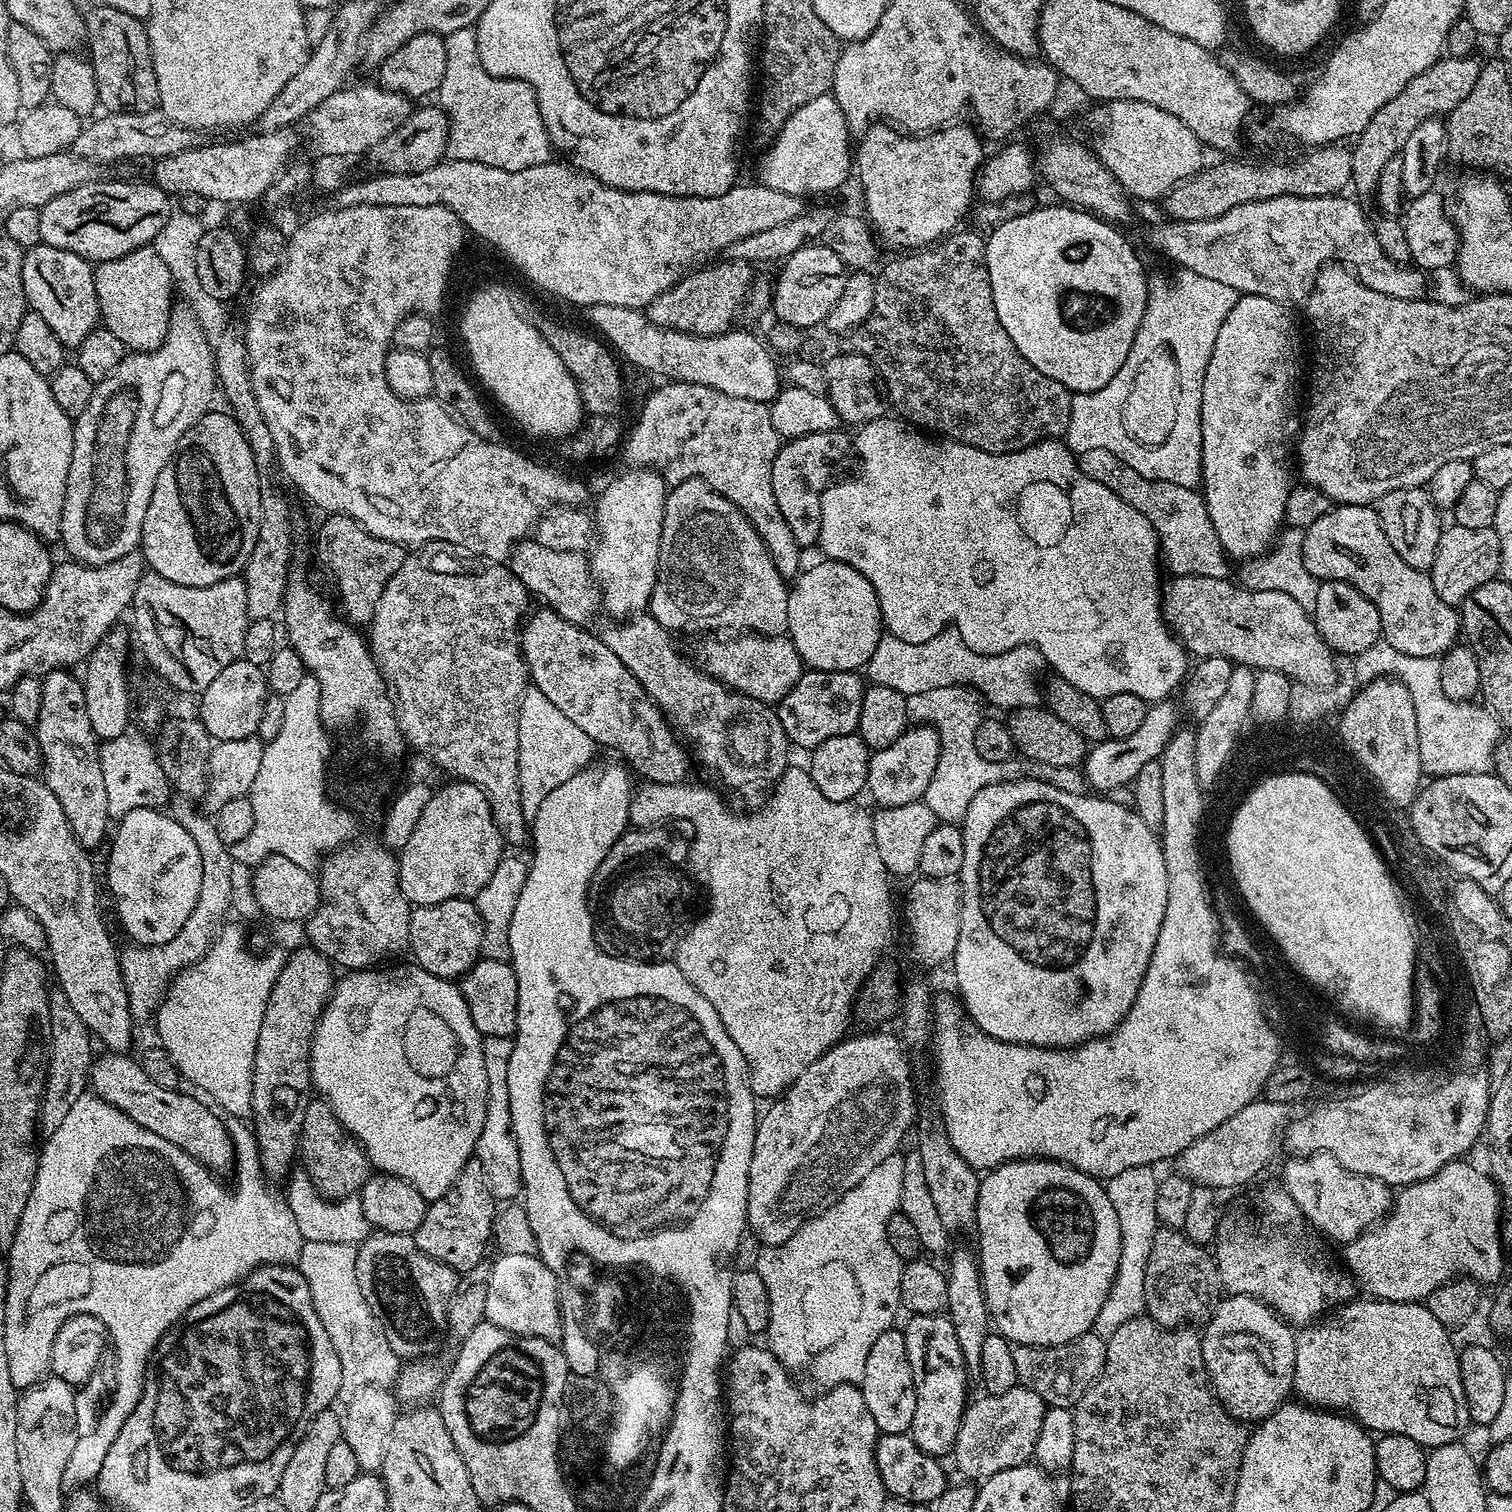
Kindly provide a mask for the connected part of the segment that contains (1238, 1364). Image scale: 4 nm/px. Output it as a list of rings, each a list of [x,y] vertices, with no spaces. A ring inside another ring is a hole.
[[[1225,1295],[1217,1304],[1214,1314],[1203,1325],[1200,1341],[1202,1358],[1206,1362],[1208,1383],[1212,1391],[1224,1405],[1224,1409],[1235,1420],[1241,1422],[1259,1422],[1274,1410],[1278,1410],[1293,1395],[1294,1354],[1296,1353],[1297,1333],[1293,1325],[1277,1316],[1276,1311],[1252,1296]]]

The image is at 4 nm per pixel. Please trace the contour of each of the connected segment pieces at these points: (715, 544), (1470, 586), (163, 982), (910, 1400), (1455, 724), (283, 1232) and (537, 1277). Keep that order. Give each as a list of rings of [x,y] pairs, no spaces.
[[[687,480],[675,485],[665,495],[658,570],[647,607],[662,627],[673,633],[708,632],[711,628],[724,628],[732,620],[736,630],[748,634],[782,636],[788,630],[789,589],[785,577],[778,574],[774,558],[762,542],[758,530],[754,530],[746,514],[742,514],[734,502],[715,492],[704,480]]]
[[[1453,523],[1451,527],[1445,527],[1440,533],[1438,554],[1434,554],[1430,575],[1434,590],[1438,590],[1438,598],[1447,604],[1459,606],[1470,593],[1478,590],[1478,586],[1497,579],[1500,570],[1500,543],[1495,527],[1470,530],[1458,523]]]
[[[176,794],[166,805],[168,815],[178,822],[194,838],[198,846],[198,854],[202,858],[202,886],[198,889],[198,902],[194,910],[190,910],[190,918],[182,926],[182,930],[170,942],[151,946],[131,946],[119,949],[120,973],[124,979],[124,989],[128,995],[128,1005],[132,1011],[133,1021],[151,1021],[155,1017],[156,1009],[168,995],[171,982],[183,968],[197,964],[210,950],[216,941],[216,935],[226,923],[224,915],[232,904],[232,868],[234,861],[232,849],[218,838],[215,819],[209,818],[190,798]]]
[[[893,1326],[878,1337],[866,1358],[866,1374],[858,1385],[866,1398],[866,1407],[876,1423],[877,1433],[902,1434],[914,1422],[914,1370],[910,1370],[910,1354],[906,1354],[906,1338],[899,1327]]]
[[[1381,638],[1377,640],[1374,646],[1370,646],[1370,650],[1362,650],[1362,654],[1354,657],[1351,664],[1350,671],[1357,685],[1363,686],[1372,680],[1391,678],[1410,692],[1410,702],[1414,704],[1414,714],[1417,722],[1420,770],[1425,777],[1482,774],[1483,772],[1493,771],[1492,759],[1502,739],[1502,725],[1487,707],[1466,700],[1451,700],[1442,694],[1440,662],[1437,657],[1414,658],[1410,654],[1402,654],[1398,650],[1394,650],[1394,646],[1390,646]]]
[[[86,1094],[74,1102],[70,1114],[62,1118],[62,1126],[54,1135],[43,1141],[40,1154],[40,1165],[36,1171],[36,1181],[30,1190],[30,1202],[26,1202],[26,1211],[22,1214],[22,1222],[18,1222],[18,1234],[14,1238],[14,1246],[6,1254],[8,1266],[8,1309],[6,1310],[6,1323],[2,1331],[6,1334],[6,1358],[10,1362],[10,1378],[17,1389],[25,1390],[36,1384],[42,1374],[52,1363],[52,1349],[57,1347],[56,1331],[63,1326],[64,1320],[71,1316],[81,1316],[85,1321],[96,1319],[100,1337],[106,1345],[103,1363],[114,1370],[120,1370],[124,1378],[130,1376],[147,1377],[148,1365],[156,1351],[158,1342],[173,1326],[183,1321],[184,1315],[194,1307],[202,1298],[210,1298],[218,1290],[238,1284],[255,1268],[264,1264],[295,1265],[300,1258],[300,1251],[304,1245],[304,1238],[299,1233],[298,1223],[288,1209],[283,1199],[275,1200],[269,1181],[264,1171],[260,1169],[259,1155],[252,1157],[244,1164],[244,1196],[231,1196],[218,1181],[213,1173],[204,1165],[199,1164],[193,1156],[186,1154],[174,1142],[166,1142],[158,1134],[146,1130],[134,1122],[122,1110],[110,1106],[95,1094]]]
[[[500,1254],[495,1258],[497,1260],[491,1261],[488,1273],[485,1321],[519,1336],[559,1341],[562,1336],[562,1317],[556,1275],[536,1254]]]

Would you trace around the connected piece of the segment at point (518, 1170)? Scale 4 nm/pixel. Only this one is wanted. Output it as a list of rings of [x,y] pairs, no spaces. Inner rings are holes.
[[[483,1037],[482,1058],[484,1059],[484,1121],[482,1134],[476,1138],[474,1159],[482,1162],[482,1170],[486,1170],[486,1178],[490,1182],[490,1190],[497,1201],[512,1202],[521,1195],[522,1162],[518,1158],[518,1142],[514,1138],[512,1118],[510,1116],[510,1054],[512,1053],[513,1037]]]

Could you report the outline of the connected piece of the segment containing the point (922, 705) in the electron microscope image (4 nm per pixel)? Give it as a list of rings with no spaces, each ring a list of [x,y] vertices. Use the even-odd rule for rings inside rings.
[[[968,685],[940,686],[937,689],[924,690],[907,696],[906,712],[909,723],[933,727],[939,735],[938,766],[934,777],[924,791],[922,802],[933,810],[937,821],[941,823],[961,823],[974,795],[988,785],[1000,784],[1002,781],[1036,780],[1046,782],[1067,793],[1083,795],[1085,789],[1080,787],[1083,771],[1079,767],[1054,767],[1042,762],[1034,762],[1021,756],[1013,756],[1006,762],[987,762],[979,757],[975,749],[974,734],[984,719],[982,713],[984,699],[976,689]]]

